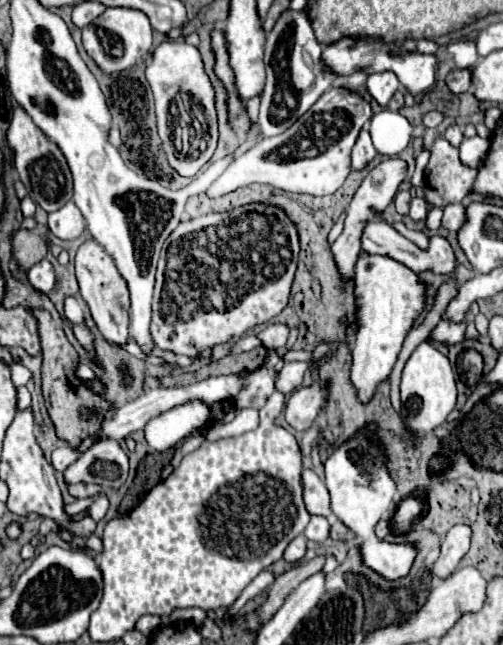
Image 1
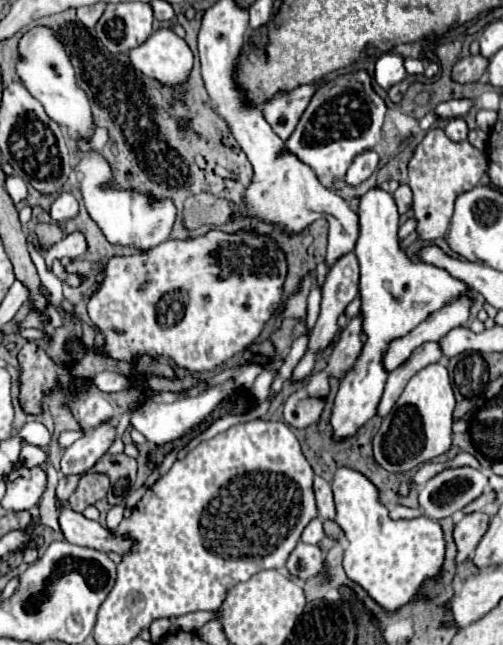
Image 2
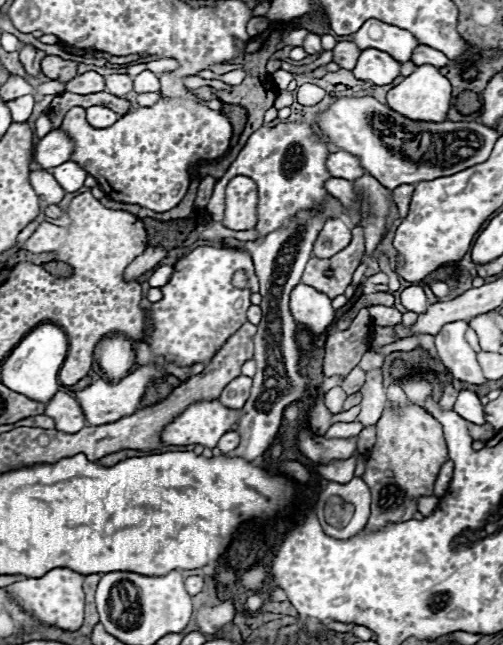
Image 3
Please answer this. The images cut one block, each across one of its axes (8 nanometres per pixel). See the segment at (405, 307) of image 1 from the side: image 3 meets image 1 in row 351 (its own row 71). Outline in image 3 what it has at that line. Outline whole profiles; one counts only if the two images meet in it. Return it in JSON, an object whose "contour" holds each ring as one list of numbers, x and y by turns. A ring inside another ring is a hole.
{"contour":[[366,48,362,50,352,72,358,76,358,80,370,80,376,86,384,86,400,76,400,62,382,50]]}

